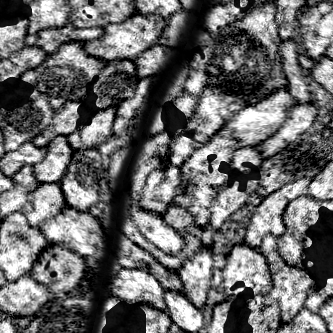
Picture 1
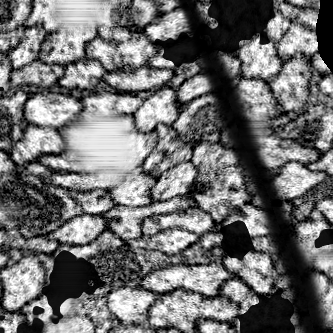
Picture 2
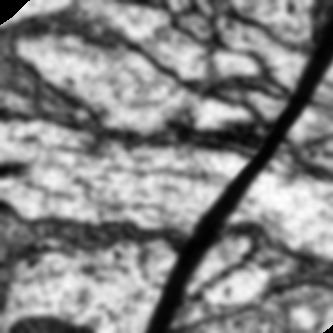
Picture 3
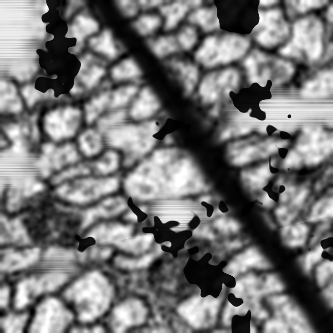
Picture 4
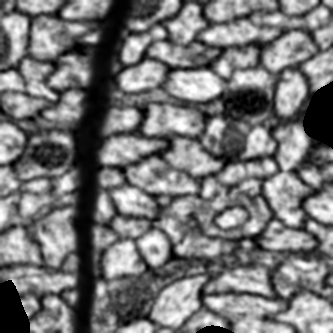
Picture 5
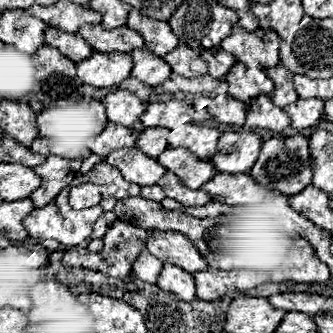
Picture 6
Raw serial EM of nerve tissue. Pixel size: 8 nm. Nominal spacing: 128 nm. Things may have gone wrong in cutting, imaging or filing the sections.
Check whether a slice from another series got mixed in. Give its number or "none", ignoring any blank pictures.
3

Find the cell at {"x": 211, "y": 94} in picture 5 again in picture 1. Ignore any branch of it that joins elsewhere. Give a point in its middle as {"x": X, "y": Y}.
{"x": 85, "y": 170}

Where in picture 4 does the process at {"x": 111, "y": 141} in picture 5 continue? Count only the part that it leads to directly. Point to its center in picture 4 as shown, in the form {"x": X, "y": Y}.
{"x": 135, "y": 140}

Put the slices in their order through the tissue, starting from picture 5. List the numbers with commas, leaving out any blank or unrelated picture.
5, 6, 1, 2, 4

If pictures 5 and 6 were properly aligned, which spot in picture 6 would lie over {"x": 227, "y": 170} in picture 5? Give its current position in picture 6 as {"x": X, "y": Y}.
{"x": 74, "y": 154}

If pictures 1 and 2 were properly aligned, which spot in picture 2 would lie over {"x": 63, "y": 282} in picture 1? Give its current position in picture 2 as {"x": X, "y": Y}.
{"x": 262, "y": 114}

